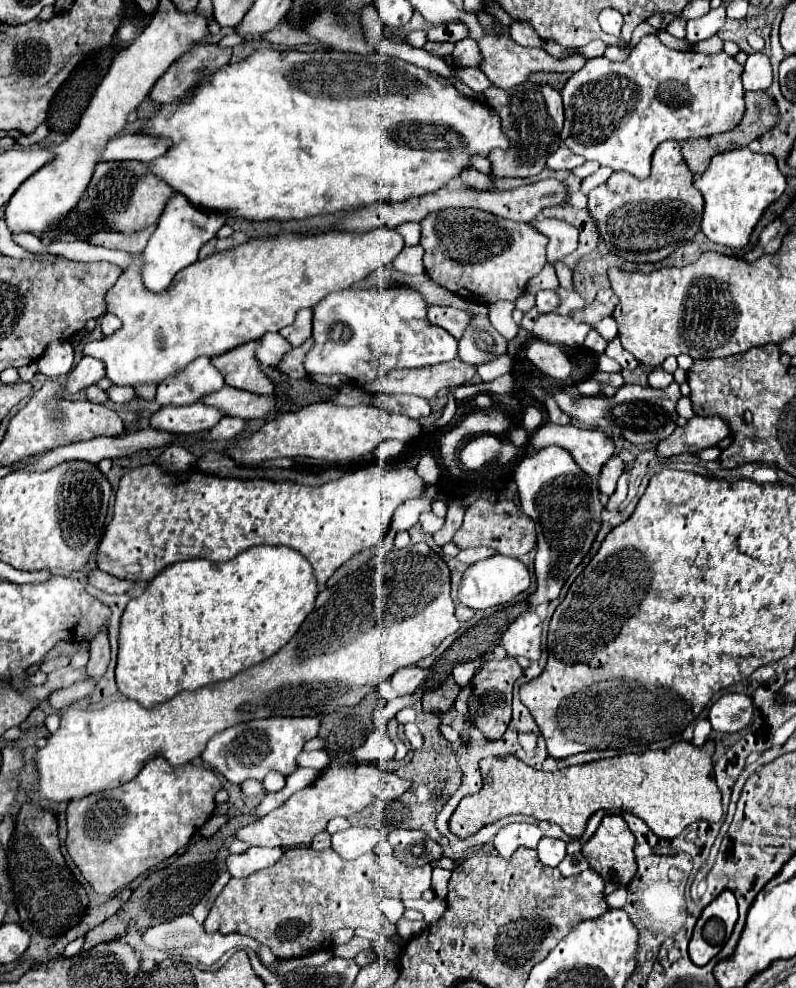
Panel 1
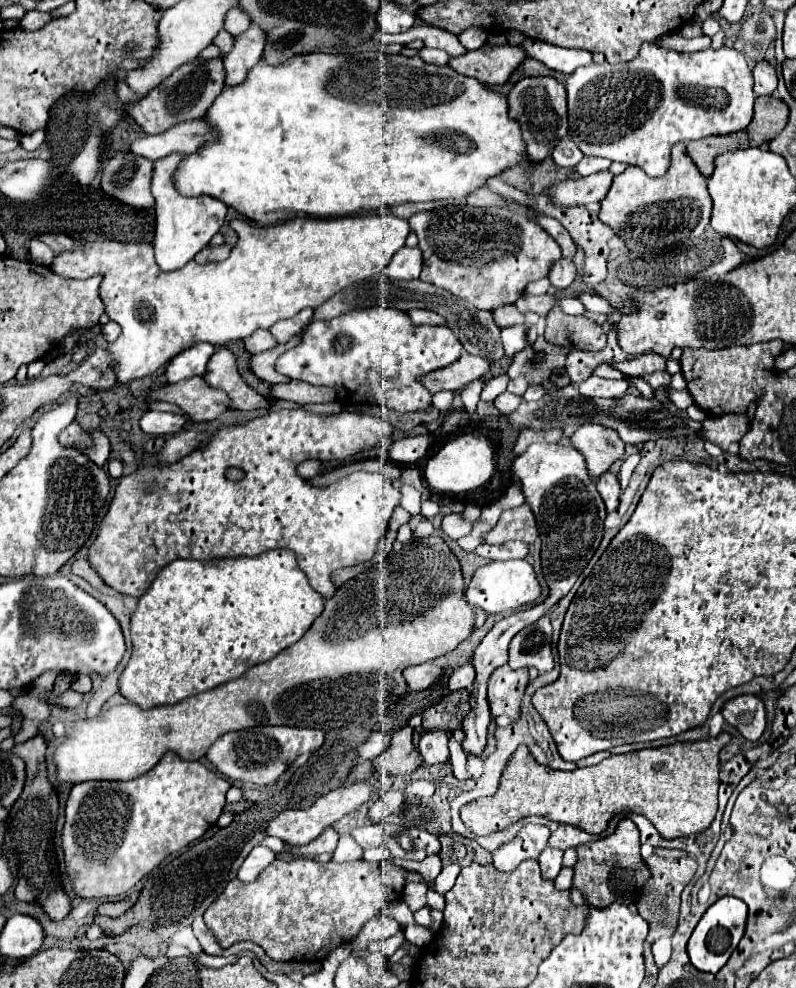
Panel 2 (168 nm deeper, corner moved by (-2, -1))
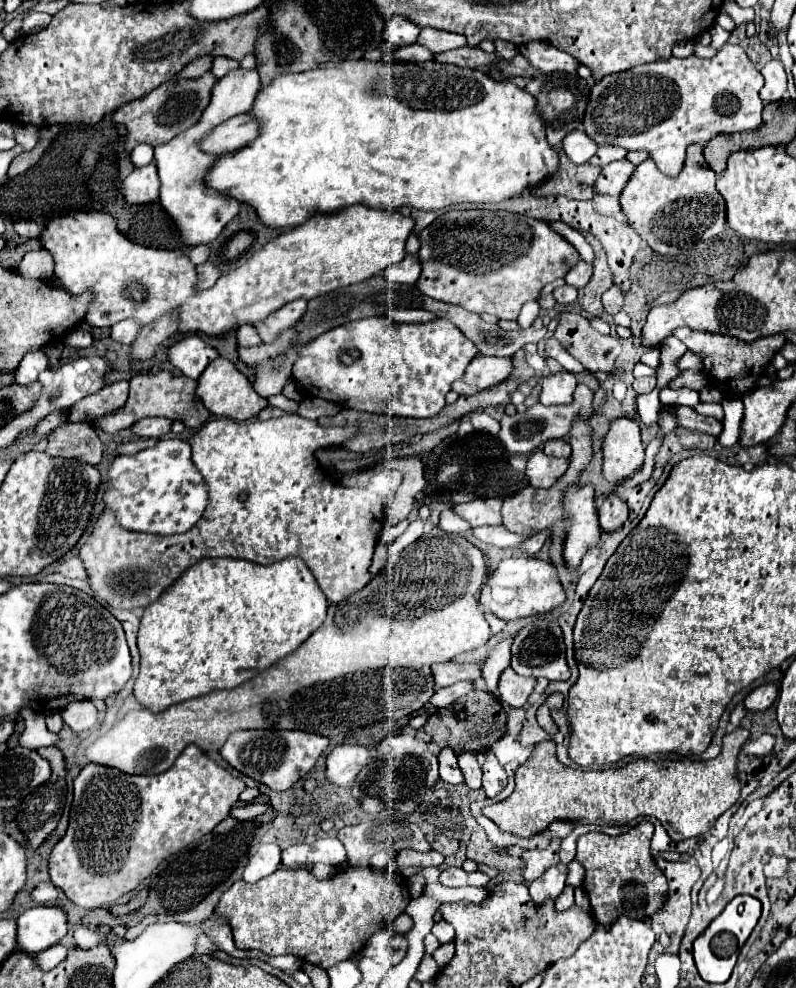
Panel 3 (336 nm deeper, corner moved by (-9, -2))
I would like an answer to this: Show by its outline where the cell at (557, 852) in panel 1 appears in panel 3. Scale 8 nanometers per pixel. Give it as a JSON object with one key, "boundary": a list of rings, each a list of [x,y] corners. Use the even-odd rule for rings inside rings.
{"boundary":[[[554,865],[554,867],[550,867],[550,869],[546,869],[544,871],[544,875],[542,877],[538,877],[538,879],[534,879],[532,883],[530,883],[530,895],[532,895],[532,899],[534,899],[534,903],[542,903],[544,899],[556,899],[556,895],[564,889],[564,885],[566,885],[566,875],[568,875],[568,871],[566,871],[566,865]]]}

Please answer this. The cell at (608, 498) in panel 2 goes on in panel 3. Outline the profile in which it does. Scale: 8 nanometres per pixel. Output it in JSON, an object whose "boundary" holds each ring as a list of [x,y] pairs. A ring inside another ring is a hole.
{"boundary":[[[608,495],[602,501],[598,515],[600,515],[600,525],[606,533],[618,531],[624,525],[624,521],[628,519],[628,505],[618,495]]]}

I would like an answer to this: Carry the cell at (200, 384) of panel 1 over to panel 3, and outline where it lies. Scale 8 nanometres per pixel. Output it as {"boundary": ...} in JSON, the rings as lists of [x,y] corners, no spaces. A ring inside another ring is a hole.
{"boundary":[[[188,335],[168,349],[170,363],[190,379],[198,379],[206,365],[218,357],[218,351],[206,345],[198,335]]]}

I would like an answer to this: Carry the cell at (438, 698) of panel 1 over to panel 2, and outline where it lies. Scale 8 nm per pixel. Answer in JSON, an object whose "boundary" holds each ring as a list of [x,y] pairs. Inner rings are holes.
{"boundary":[[[457,690],[449,696],[445,696],[443,702],[427,708],[421,714],[423,716],[423,730],[427,730],[427,732],[435,732],[435,730],[455,732],[455,730],[461,730],[463,720],[469,712],[469,696],[471,696],[471,692]]]}

